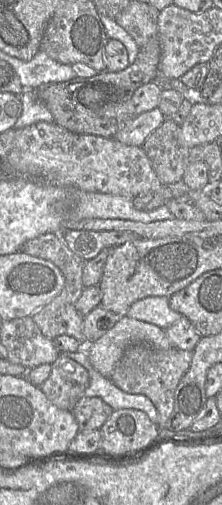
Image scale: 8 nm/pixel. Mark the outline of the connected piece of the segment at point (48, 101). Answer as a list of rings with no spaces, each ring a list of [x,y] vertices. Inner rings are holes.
[[[158,37],[151,38],[140,47],[134,63],[119,72],[102,71],[92,77],[79,77],[58,83],[40,85],[33,91],[36,98],[52,114],[53,122],[67,130],[105,138],[113,138],[116,132],[134,118],[131,101],[135,90],[153,81],[159,71],[160,44]]]

